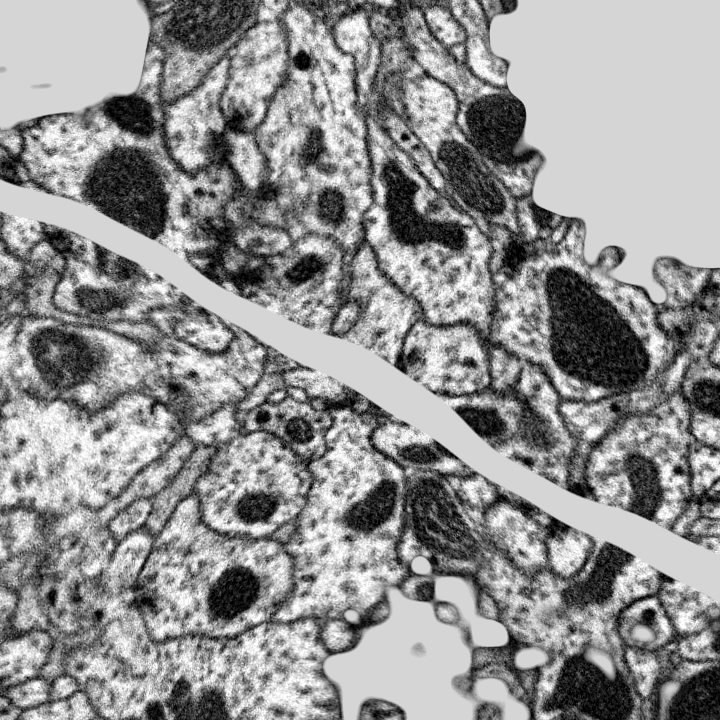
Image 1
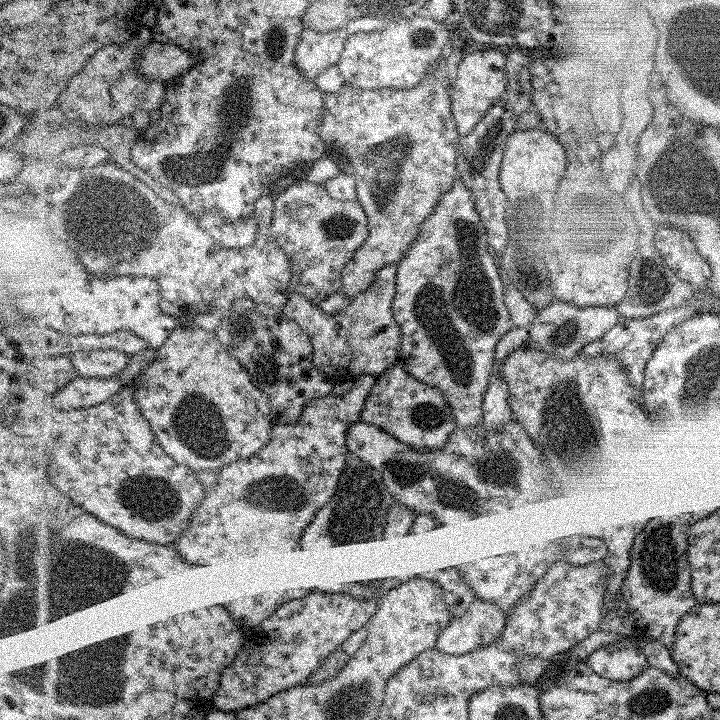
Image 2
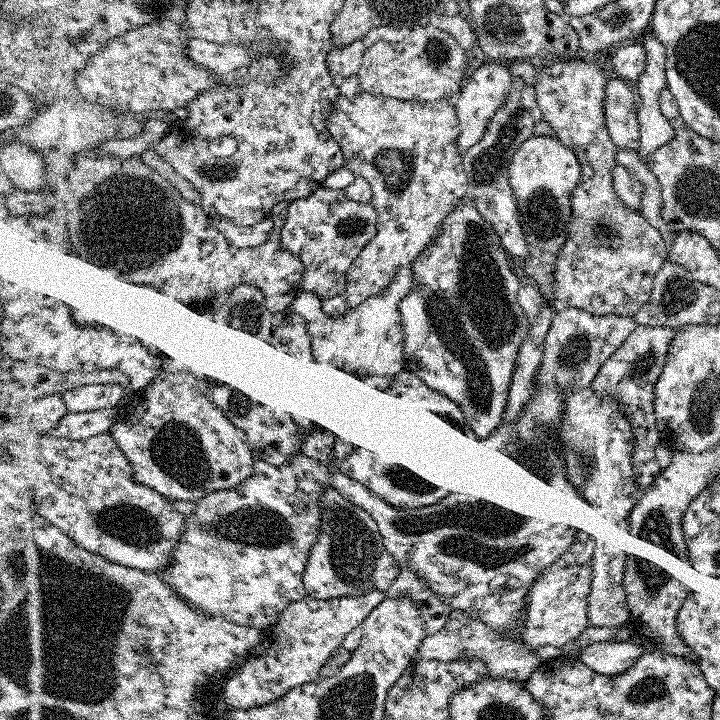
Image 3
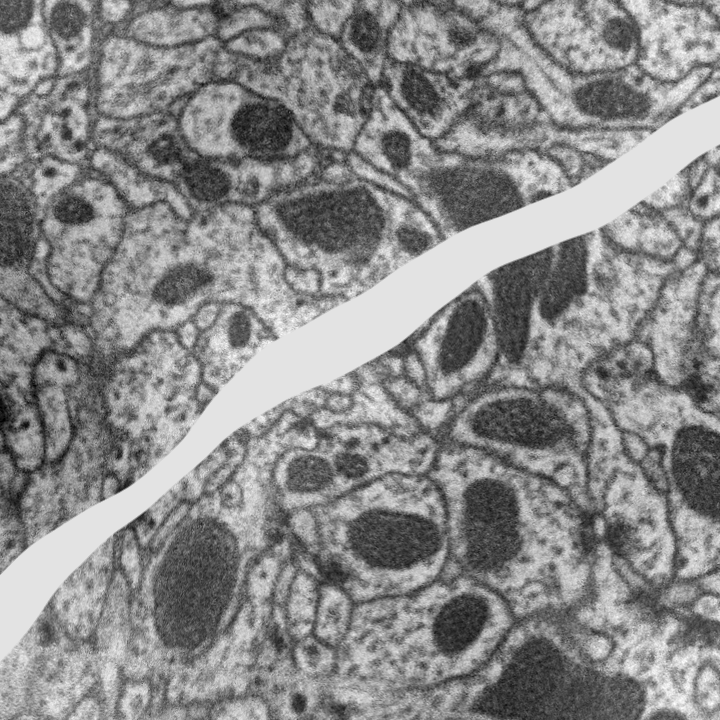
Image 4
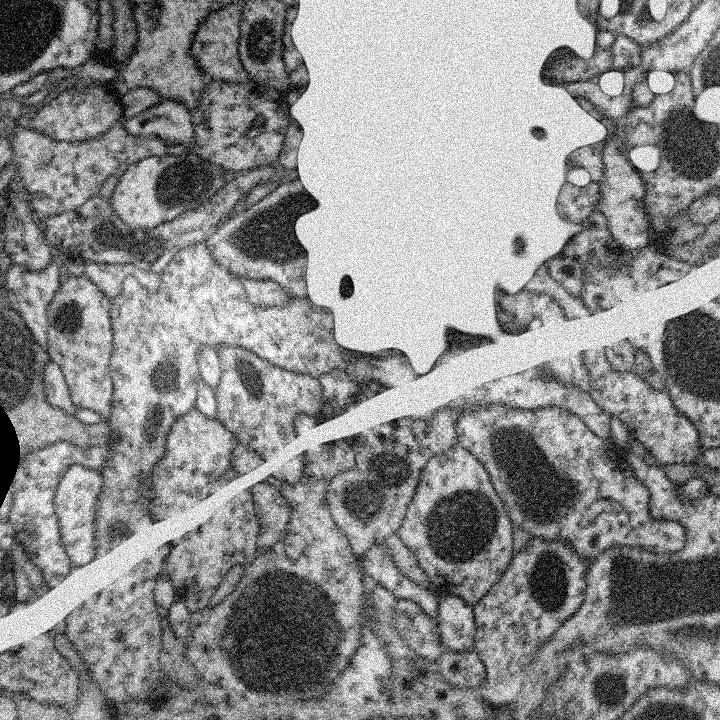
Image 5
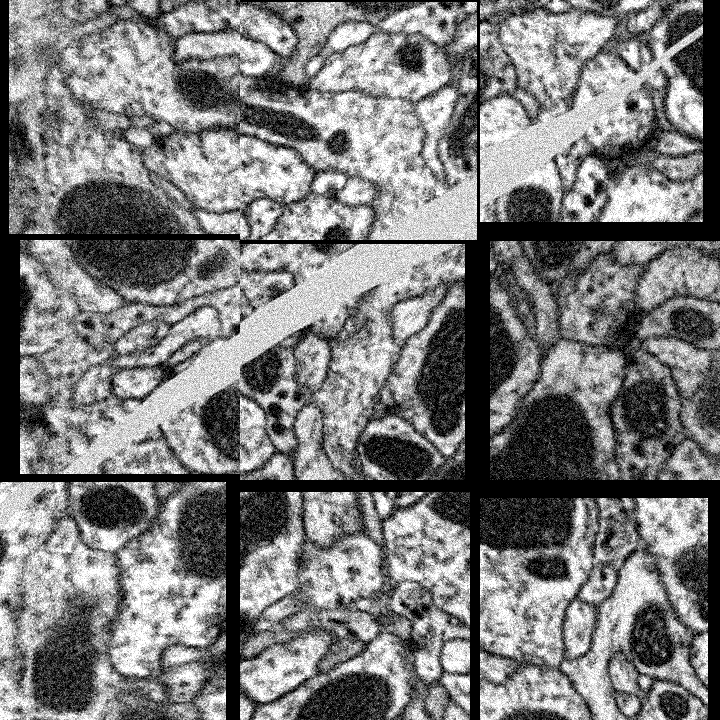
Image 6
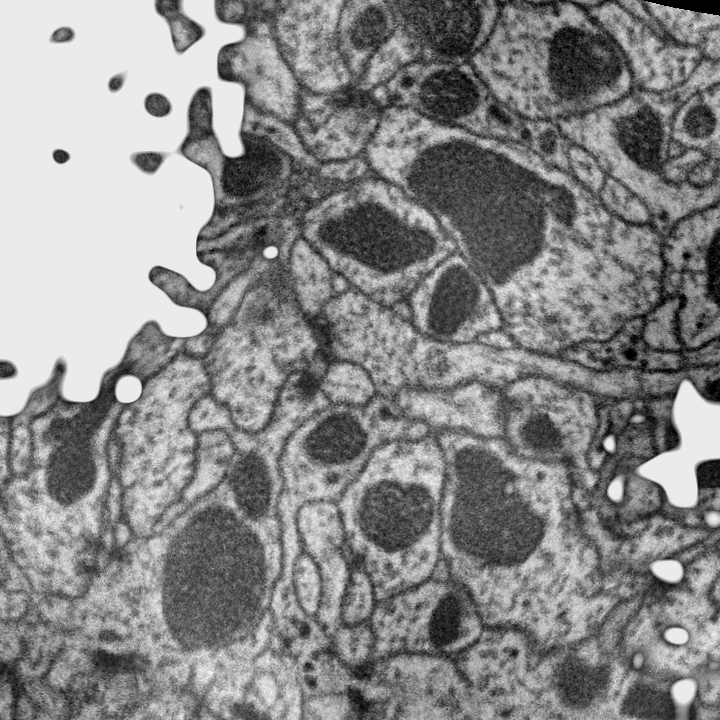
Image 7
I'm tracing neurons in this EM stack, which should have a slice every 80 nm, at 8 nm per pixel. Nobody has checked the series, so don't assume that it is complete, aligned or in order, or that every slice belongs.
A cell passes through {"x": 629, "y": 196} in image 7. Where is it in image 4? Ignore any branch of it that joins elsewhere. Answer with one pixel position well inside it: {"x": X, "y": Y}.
{"x": 630, "y": 230}

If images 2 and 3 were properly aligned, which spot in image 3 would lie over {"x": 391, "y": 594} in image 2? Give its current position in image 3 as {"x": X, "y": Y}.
{"x": 380, "y": 602}

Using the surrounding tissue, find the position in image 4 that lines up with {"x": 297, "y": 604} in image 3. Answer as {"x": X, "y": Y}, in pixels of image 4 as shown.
{"x": 583, "y": 497}

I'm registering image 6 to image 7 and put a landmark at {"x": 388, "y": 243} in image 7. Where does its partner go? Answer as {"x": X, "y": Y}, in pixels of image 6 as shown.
{"x": 442, "y": 389}

